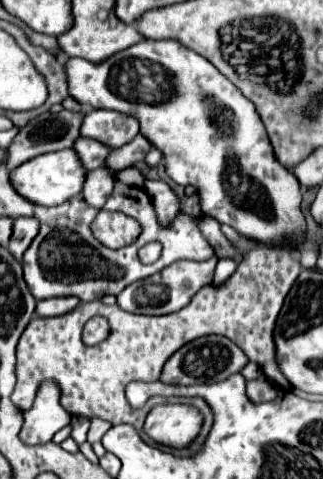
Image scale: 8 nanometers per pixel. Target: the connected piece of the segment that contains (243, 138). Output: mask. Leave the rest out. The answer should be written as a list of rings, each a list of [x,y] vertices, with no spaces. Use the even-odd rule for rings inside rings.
[[[145,39],[137,45],[131,45],[129,49],[115,53],[99,65],[83,59],[69,59],[65,69],[69,77],[69,93],[81,105],[119,111],[133,115],[139,121],[139,133],[145,135],[147,141],[163,153],[165,173],[177,185],[193,185],[197,189],[203,215],[231,225],[247,239],[271,247],[285,247],[285,241],[289,241],[287,249],[299,251],[307,243],[297,177],[277,161],[255,105],[245,99],[241,91],[205,57],[185,49],[179,41]],[[113,69],[117,69],[117,93],[113,93],[111,83]],[[207,101],[233,111],[229,129],[219,129],[211,123]],[[229,157],[239,163],[243,175],[261,185],[263,191],[259,191],[259,197],[231,199],[225,193],[223,173],[227,165],[225,161]]]

